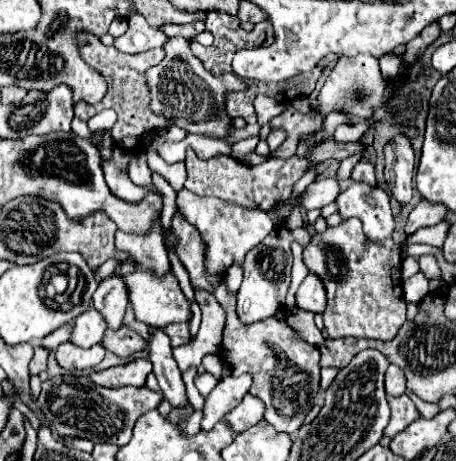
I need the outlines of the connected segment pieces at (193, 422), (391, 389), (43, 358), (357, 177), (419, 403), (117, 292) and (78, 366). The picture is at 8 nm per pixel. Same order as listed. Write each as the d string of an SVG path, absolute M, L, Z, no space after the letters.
M195 410L195 414L187 420L187 424L185 424L185 428L181 428L185 434L189 434L189 436L193 436L193 434L197 434L199 430L201 430L201 419L203 413L201 410Z
M391 364L385 374L385 392L391 396L405 394L405 372L401 372L401 368L397 368L395 364Z
M47 350L47 354L43 354L43 352L35 352L35 356L33 356L31 364L29 364L31 374L39 374L39 372L47 370L47 356L49 356L49 350Z
M361 158L359 164L353 168L351 180L363 182L363 184L369 184L369 186L377 186L377 180L375 180L375 174L373 174L373 164L367 158Z
M407 390L407 394L411 396L411 400L415 402L415 406L417 406L417 410L421 412L421 416L423 418L433 418L437 412L439 412L439 406L437 404L431 404L431 402L425 402L425 400L421 400L417 394L413 394L411 390Z
M111 276L99 282L97 292L93 294L93 306L105 316L107 326L117 330L123 322L127 308L127 288L121 276Z
M63 342L57 346L55 354L57 354L57 362L65 370L85 370L97 366L105 358L105 348L97 344L87 350L87 348L77 348L73 342Z

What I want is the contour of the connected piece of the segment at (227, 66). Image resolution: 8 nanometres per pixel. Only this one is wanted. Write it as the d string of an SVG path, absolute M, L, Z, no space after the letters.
M216 11L207 13L205 28L212 33L214 42L209 48L205 48L205 46L201 46L201 44L197 44L197 42L193 40L193 42L191 42L191 50L193 50L193 54L203 62L203 66L205 66L209 72L217 72L217 74L221 74L221 72L231 72L231 60L233 60L233 54L237 52L237 48L243 48L244 44L245 48L260 46L266 38L265 29L263 30L263 28L260 27L273 27L271 22L263 21L256 24L252 31L247 32L239 26L239 22L238 16L231 16Z

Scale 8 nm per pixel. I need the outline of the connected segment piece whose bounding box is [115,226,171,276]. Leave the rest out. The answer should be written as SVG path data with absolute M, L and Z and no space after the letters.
M155 226L153 232L147 236L135 236L119 232L115 234L117 250L127 252L129 258L139 264L143 270L157 272L159 276L165 276L165 272L171 272L171 262L167 248L163 248L163 234L161 228Z

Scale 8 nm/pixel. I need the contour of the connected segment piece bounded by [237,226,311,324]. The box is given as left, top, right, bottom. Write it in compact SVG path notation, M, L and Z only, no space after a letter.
M273 228L273 232L261 240L261 244L257 244L243 260L243 284L239 288L237 294L237 314L241 318L241 322L251 324L251 322L259 322L265 320L269 316L273 316L279 308L285 306L285 294L289 288L289 280L291 280L291 266L293 266L293 254L291 254L291 244L299 242L303 248L309 246L311 236L307 234L305 228L297 228L297 230L289 230L289 228Z

